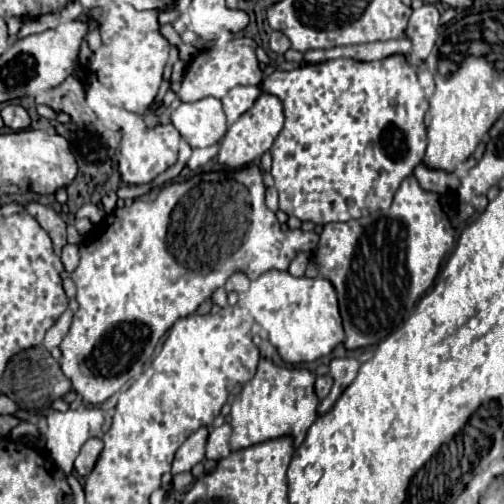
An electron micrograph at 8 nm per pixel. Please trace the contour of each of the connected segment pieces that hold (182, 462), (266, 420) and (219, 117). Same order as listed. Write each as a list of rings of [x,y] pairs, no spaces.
[[[199,427],[193,435],[187,437],[187,441],[179,447],[179,451],[175,455],[173,469],[171,469],[173,475],[183,473],[183,471],[191,471],[193,465],[197,465],[199,461],[203,461],[207,435],[209,435],[209,429],[207,427]]]
[[[261,359],[255,377],[243,385],[241,393],[231,405],[231,449],[237,451],[279,437],[291,437],[295,447],[299,447],[313,419],[317,419],[319,399],[313,385],[315,377],[311,371],[277,367],[271,361]]]
[[[205,97],[193,103],[181,103],[173,111],[171,123],[191,147],[217,145],[227,131],[221,101],[215,97]]]

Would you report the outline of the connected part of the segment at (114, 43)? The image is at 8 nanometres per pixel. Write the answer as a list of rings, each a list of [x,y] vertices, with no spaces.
[[[127,3],[121,5],[111,5],[103,19],[101,19],[101,49],[95,53],[95,73],[99,83],[111,93],[111,103],[115,107],[121,107],[125,111],[131,111],[135,115],[145,115],[157,97],[157,91],[161,87],[163,81],[163,69],[167,63],[167,55],[169,55],[169,41],[161,35],[161,25],[157,21],[159,11],[157,9],[149,9],[149,11],[137,11]]]

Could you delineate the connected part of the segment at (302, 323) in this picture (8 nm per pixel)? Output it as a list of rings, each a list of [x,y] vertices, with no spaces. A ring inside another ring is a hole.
[[[267,271],[259,279],[251,281],[251,287],[245,293],[236,294],[239,296],[239,307],[243,307],[245,311],[249,311],[249,315],[253,315],[253,325],[251,325],[253,345],[265,347],[267,343],[275,347],[286,366],[302,365],[315,361],[319,357],[325,357],[345,337],[339,305],[337,305],[337,295],[335,295],[333,285],[325,277],[307,279],[307,277],[293,277],[287,271]]]

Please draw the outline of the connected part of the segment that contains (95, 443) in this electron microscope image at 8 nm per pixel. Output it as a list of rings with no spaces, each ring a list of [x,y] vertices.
[[[93,437],[93,439],[85,441],[85,445],[81,447],[81,451],[79,451],[77,459],[75,459],[75,471],[77,471],[81,477],[85,477],[85,475],[91,473],[91,469],[95,467],[95,463],[97,463],[97,459],[99,459],[101,449],[103,449],[103,441],[101,441],[101,439]]]

